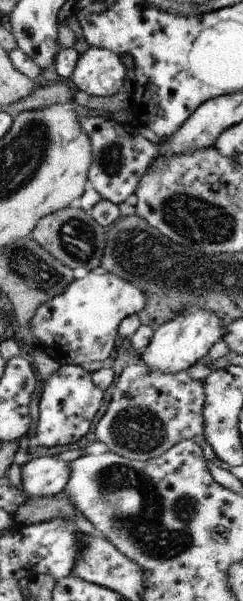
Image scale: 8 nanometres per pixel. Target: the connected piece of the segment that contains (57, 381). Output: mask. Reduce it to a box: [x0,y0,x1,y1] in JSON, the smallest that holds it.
[32,365,104,448]

